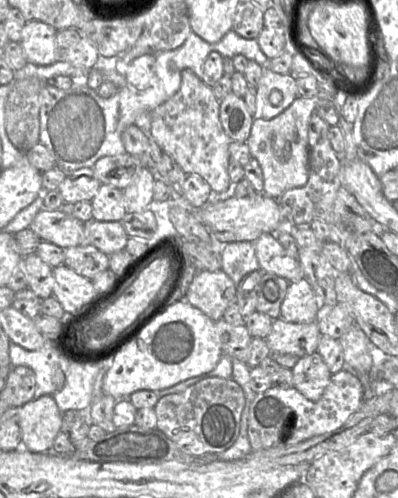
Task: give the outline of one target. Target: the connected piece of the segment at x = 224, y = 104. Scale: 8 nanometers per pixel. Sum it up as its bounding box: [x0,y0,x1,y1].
[219,93,255,142]

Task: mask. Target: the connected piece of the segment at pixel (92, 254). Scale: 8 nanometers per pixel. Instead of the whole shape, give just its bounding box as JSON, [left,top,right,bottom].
[64,243,109,280]

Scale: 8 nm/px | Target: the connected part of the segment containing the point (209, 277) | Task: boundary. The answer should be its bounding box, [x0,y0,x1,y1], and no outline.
[184,270,236,321]

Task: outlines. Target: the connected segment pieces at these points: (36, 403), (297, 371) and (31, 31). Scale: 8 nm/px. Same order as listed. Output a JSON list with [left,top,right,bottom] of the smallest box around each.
[[18,396,63,453],[292,352,332,402],[19,20,61,66]]

